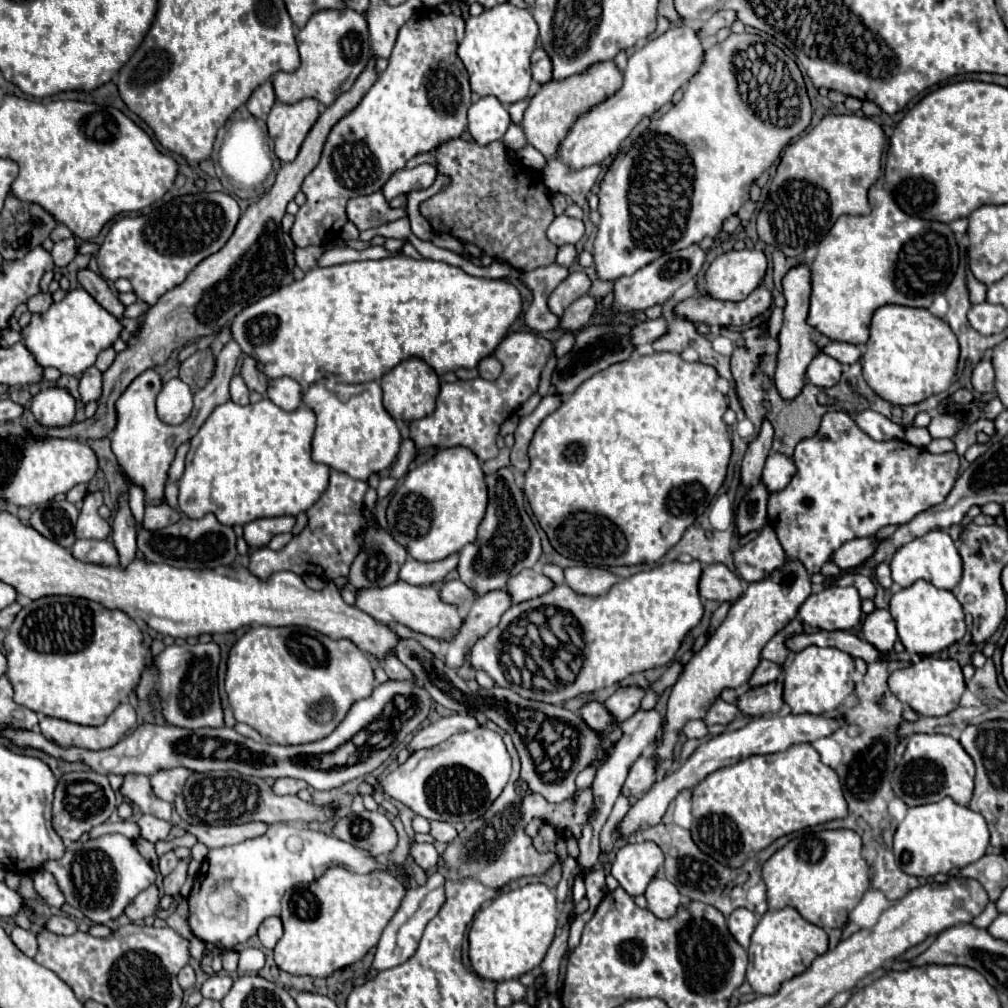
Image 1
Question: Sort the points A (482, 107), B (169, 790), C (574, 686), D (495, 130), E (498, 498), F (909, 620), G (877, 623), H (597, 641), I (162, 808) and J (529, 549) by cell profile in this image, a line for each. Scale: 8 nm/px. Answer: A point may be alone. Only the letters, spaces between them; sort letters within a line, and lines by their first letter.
A D
B
C H
E J
F
G
I

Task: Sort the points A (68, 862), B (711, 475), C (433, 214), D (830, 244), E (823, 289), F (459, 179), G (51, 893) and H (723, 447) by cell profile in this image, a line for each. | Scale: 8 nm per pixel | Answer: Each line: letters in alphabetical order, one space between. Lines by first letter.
A
B H
C F
D E
G

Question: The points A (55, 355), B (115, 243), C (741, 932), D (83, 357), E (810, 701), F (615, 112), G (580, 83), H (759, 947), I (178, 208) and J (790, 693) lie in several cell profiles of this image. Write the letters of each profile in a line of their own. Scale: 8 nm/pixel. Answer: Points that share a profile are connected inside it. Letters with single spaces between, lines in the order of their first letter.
A D
B I
C
E J
F
G
H

